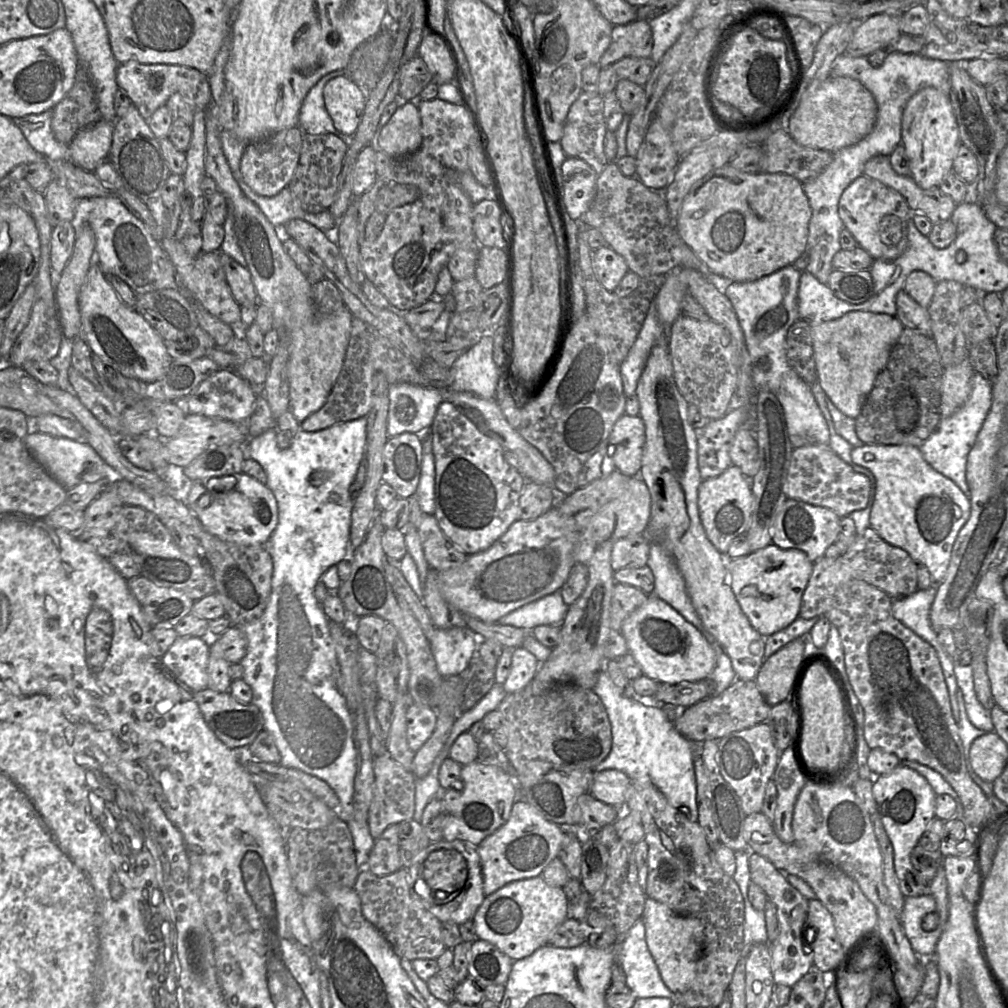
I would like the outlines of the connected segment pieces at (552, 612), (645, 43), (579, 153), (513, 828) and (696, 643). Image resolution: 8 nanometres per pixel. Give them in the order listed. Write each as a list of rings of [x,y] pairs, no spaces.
[[[560,590],[528,603],[502,617],[497,623],[528,632],[541,625],[560,625],[568,610]]]
[[[648,21],[614,25],[612,41],[600,59],[600,66],[614,65],[625,57],[651,58],[653,34]]]
[[[582,91],[568,112],[560,143],[568,157],[583,159],[599,175],[609,163],[604,151],[607,131],[604,117],[604,98],[598,92]]]
[[[526,800],[514,802],[508,820],[478,846],[481,859],[483,892],[489,896],[506,884],[541,875],[556,857],[565,837],[564,830],[546,820]]]
[[[649,595],[646,602],[624,621],[620,632],[643,675],[662,684],[710,678],[715,668],[716,653],[702,633],[667,602],[654,595]]]

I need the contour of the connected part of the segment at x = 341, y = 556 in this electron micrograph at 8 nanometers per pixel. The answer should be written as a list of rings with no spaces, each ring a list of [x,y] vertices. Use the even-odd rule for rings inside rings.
[[[366,417],[315,432],[299,429],[290,446],[279,449],[277,431],[273,427],[258,437],[250,438],[243,445],[245,459],[257,461],[266,473],[266,486],[277,501],[278,523],[265,543],[273,561],[269,602],[258,619],[236,626],[244,632],[248,640],[247,653],[240,661],[244,669],[242,679],[251,687],[251,704],[261,711],[264,730],[273,737],[281,754],[280,765],[313,775],[334,790],[340,801],[338,817],[347,823],[352,834],[356,863],[360,869],[365,868],[375,839],[370,834],[368,822],[358,822],[354,818],[353,794],[357,770],[354,720],[342,694],[342,677],[330,635],[330,621],[314,596],[314,588],[329,567],[336,566],[350,556],[349,533],[353,500],[348,489],[364,458],[366,431]]]

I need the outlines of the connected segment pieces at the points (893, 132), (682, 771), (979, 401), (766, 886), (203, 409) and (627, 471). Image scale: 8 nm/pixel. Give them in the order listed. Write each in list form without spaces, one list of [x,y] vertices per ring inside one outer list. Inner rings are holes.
[[[889,50],[884,63],[874,68],[868,57],[852,57],[847,53],[839,55],[832,64],[830,76],[850,77],[858,80],[874,96],[878,115],[874,128],[862,140],[854,145],[841,148],[833,153],[832,162],[824,171],[811,181],[803,184],[804,192],[812,209],[809,222],[806,251],[809,255],[806,271],[823,284],[828,283],[829,275],[834,269],[833,257],[841,248],[840,233],[844,228],[839,216],[838,204],[844,190],[858,177],[863,175],[864,166],[874,156],[889,156],[902,141],[902,116],[908,100],[918,91],[933,87],[949,97],[951,62],[930,59],[920,54],[906,54]],[[903,78],[906,91],[899,92],[897,82]]]
[[[605,669],[598,676],[594,693],[602,701],[611,725],[612,746],[607,757],[593,768],[594,772],[615,769],[625,773],[631,781],[649,780],[667,798],[668,802],[690,821],[698,820],[697,786],[694,771],[695,751],[699,751],[699,744],[695,744],[683,737],[674,727],[674,719],[684,713],[683,706],[647,706],[637,700],[624,697],[614,685]]]
[[[973,374],[971,387],[970,396],[965,404],[952,415],[942,418],[935,431],[919,447],[924,460],[935,471],[952,480],[969,500],[971,493],[966,481],[967,456],[992,404],[992,384],[981,374]]]
[[[750,850],[749,869],[751,882],[759,885],[769,901],[777,908],[779,935],[770,944],[773,979],[776,984],[793,987],[813,967],[813,955],[803,950],[803,929],[808,914],[808,899],[805,898],[764,856]]]
[[[219,369],[203,381],[182,402],[189,414],[204,415],[232,422],[246,422],[253,412],[257,390],[232,369]]]
[[[623,414],[616,421],[607,443],[618,471],[627,476],[639,475],[645,439],[645,425],[639,415]]]

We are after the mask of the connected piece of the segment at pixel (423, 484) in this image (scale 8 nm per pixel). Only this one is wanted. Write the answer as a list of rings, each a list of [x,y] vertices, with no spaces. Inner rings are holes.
[[[430,429],[421,434],[421,444],[421,474],[415,497],[422,513],[433,515],[435,512],[435,461]]]

